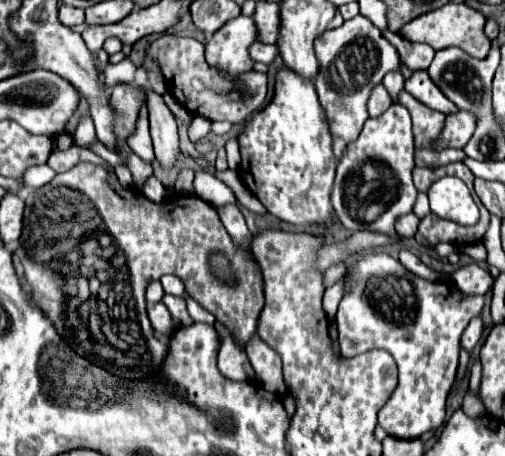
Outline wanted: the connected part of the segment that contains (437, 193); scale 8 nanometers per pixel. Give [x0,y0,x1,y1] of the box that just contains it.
[427,178,479,225]

